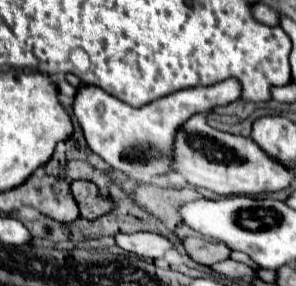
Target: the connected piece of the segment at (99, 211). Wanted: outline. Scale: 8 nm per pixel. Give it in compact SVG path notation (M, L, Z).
M73 181L71 183L71 193L77 199L79 213L83 219L99 219L107 215L109 211L115 209L115 203L111 197L105 197L99 193L97 185L91 181Z

